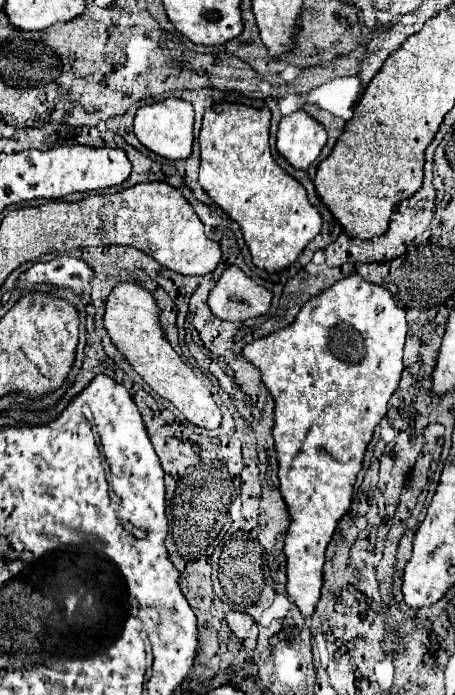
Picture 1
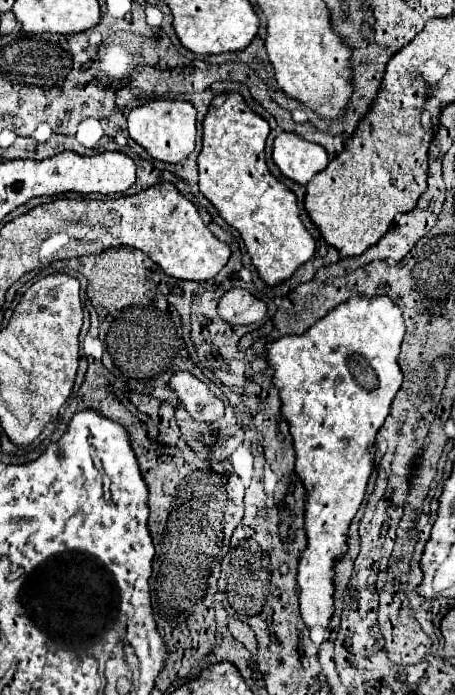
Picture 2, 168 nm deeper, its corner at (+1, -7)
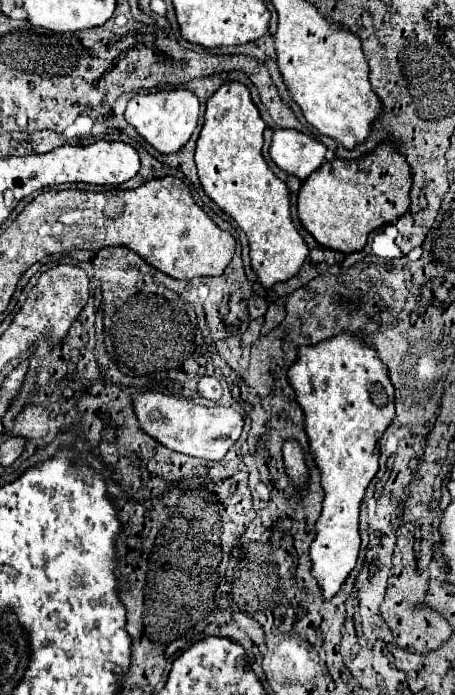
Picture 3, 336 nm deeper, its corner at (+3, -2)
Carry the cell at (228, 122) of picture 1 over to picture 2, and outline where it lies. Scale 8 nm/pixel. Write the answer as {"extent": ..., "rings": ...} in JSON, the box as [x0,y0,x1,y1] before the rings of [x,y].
{"extent":[197,91,315,285],"rings":[[[227,91],[217,101],[211,103],[209,113],[203,119],[203,149],[199,153],[197,163],[199,163],[199,191],[213,203],[219,215],[241,233],[251,263],[259,271],[261,279],[267,285],[277,285],[289,279],[297,267],[301,267],[313,257],[315,239],[301,221],[295,193],[287,189],[283,183],[279,183],[267,169],[265,163],[267,135],[269,135],[269,123],[261,115],[253,113],[239,93]]]}

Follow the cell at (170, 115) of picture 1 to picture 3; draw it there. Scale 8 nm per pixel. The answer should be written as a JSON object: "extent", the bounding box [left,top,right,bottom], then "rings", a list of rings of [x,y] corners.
{"extent":[125,90,199,154],"rings":[[[165,90],[155,94],[137,94],[129,100],[125,120],[161,154],[179,152],[191,138],[199,118],[199,100],[191,90]]]}

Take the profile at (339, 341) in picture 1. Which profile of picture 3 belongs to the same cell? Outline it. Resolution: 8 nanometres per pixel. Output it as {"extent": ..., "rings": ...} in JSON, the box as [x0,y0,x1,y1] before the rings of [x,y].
{"extent":[289,334,395,598],"rings":[[[339,334],[317,346],[301,346],[295,364],[289,368],[289,384],[297,392],[297,402],[305,412],[305,432],[309,436],[315,462],[321,470],[321,486],[325,490],[323,512],[317,520],[317,538],[311,544],[313,576],[319,580],[323,596],[331,598],[339,592],[345,578],[357,564],[361,552],[359,538],[359,506],[365,490],[379,470],[379,440],[391,420],[395,418],[393,386],[387,376],[387,368],[377,358],[375,350],[363,346],[361,340],[351,334]]]}

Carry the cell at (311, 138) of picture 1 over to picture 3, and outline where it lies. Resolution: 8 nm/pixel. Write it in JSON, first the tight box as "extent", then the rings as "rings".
{"extent":[269,128,327,180],"rings":[[[277,128],[273,132],[273,142],[269,148],[273,162],[299,180],[305,180],[325,162],[325,152],[327,148],[319,140],[287,128]]]}

